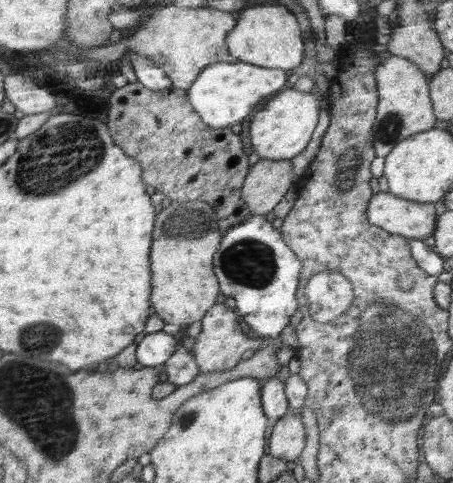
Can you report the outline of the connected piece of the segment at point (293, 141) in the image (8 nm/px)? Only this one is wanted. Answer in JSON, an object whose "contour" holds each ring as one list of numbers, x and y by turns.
{"contour":[[292,87,281,91,256,111,250,124,250,137,252,148,261,159,291,160,306,149,318,123,320,109,316,98,314,93,302,92]]}

